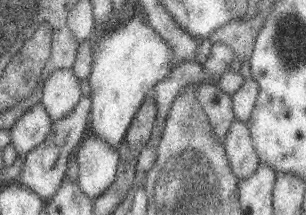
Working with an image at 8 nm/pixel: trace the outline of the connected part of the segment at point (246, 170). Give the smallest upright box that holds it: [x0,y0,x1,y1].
[222,120,259,180]

